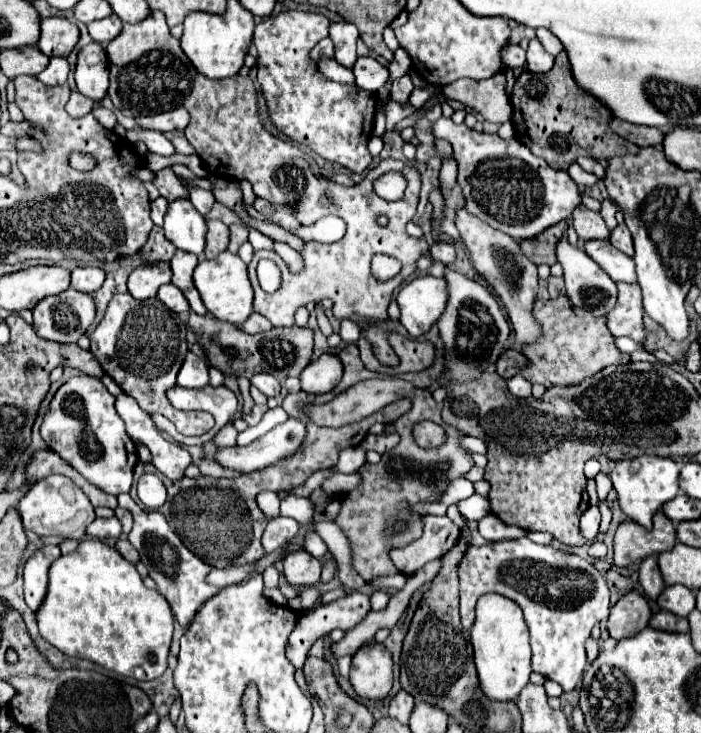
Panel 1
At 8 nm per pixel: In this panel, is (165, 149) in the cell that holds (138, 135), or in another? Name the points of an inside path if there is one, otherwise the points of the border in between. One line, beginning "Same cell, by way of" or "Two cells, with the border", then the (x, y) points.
Same cell, by way of (153, 136)

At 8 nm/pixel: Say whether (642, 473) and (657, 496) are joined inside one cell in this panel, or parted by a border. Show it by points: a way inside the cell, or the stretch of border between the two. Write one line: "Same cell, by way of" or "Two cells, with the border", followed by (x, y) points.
Same cell, by way of (653, 490)

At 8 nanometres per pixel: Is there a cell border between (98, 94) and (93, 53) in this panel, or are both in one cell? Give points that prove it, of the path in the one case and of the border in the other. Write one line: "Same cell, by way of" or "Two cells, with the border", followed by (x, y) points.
Same cell, by way of (100, 66)

